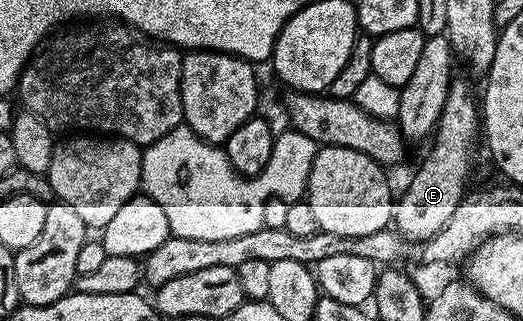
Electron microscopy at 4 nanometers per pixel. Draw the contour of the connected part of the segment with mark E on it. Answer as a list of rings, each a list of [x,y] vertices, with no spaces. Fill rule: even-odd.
[[[453,82],[450,93],[446,97],[446,105],[442,109],[442,117],[436,125],[432,148],[428,156],[420,163],[420,168],[412,175],[404,196],[399,196],[394,207],[394,230],[409,244],[419,245],[426,242],[434,233],[441,231],[454,217],[458,205],[466,197],[464,186],[468,183],[468,170],[472,167],[472,142],[482,131],[482,115],[478,110],[478,99],[472,96],[472,87],[468,83]]]

